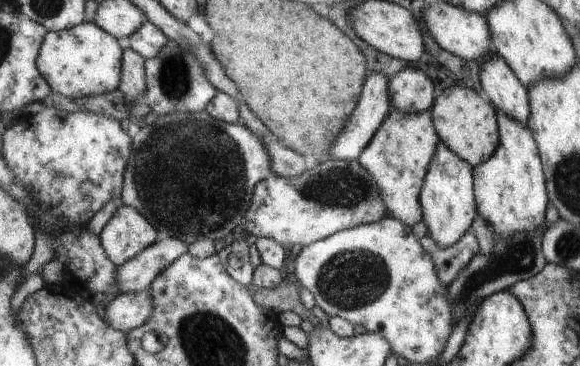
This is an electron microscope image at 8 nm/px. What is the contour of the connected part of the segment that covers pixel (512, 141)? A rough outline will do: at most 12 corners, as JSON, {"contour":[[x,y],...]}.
{"contour":[[526,125],[472,173],[494,239],[545,233],[547,179]]}

